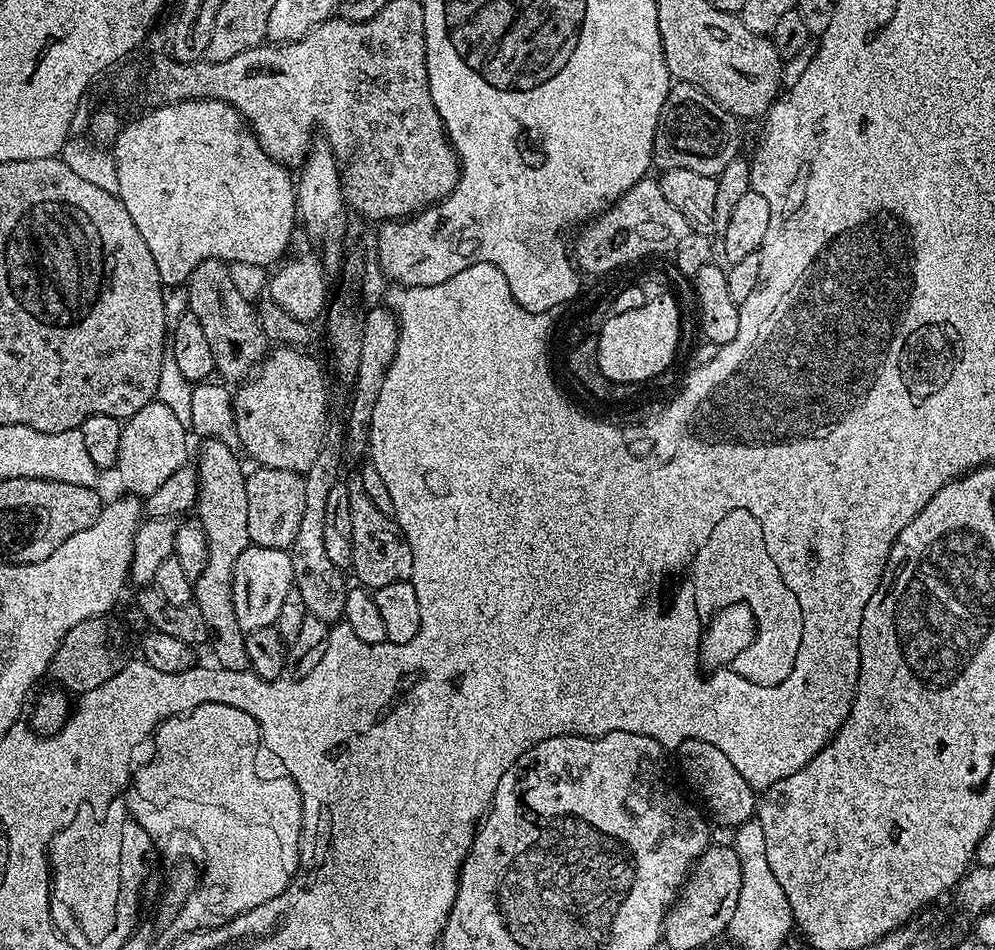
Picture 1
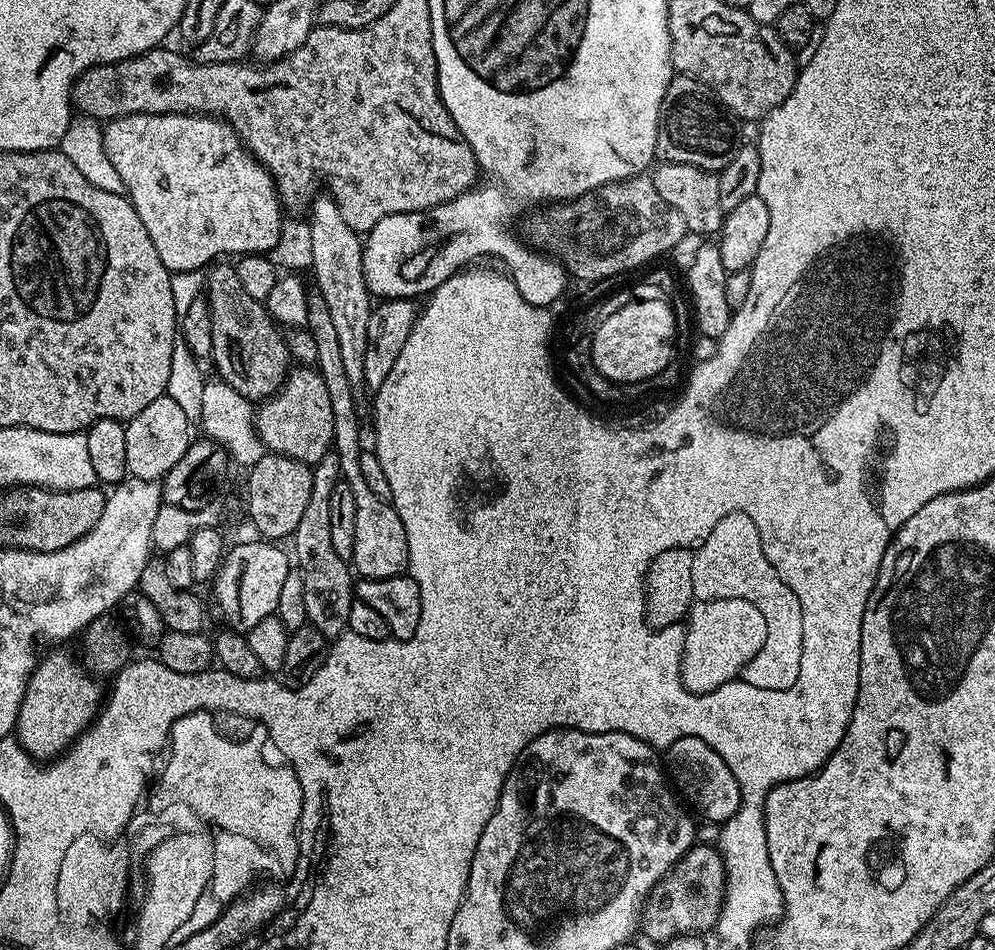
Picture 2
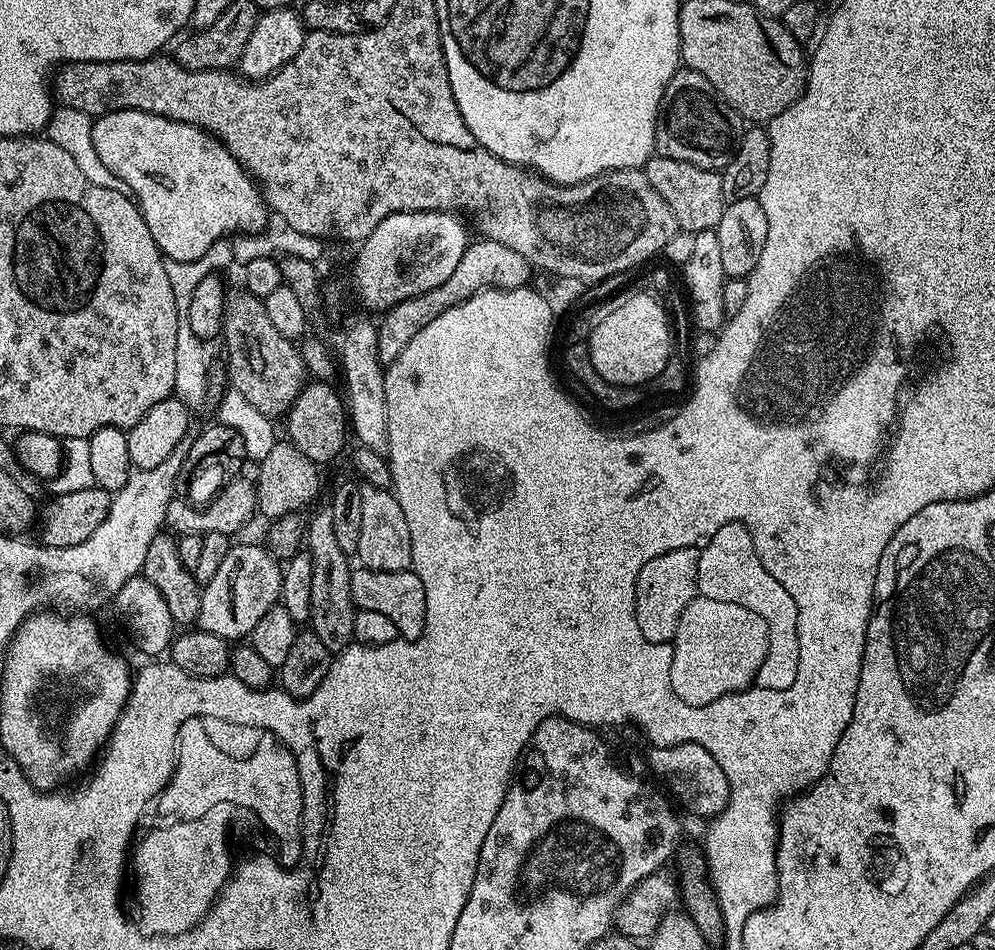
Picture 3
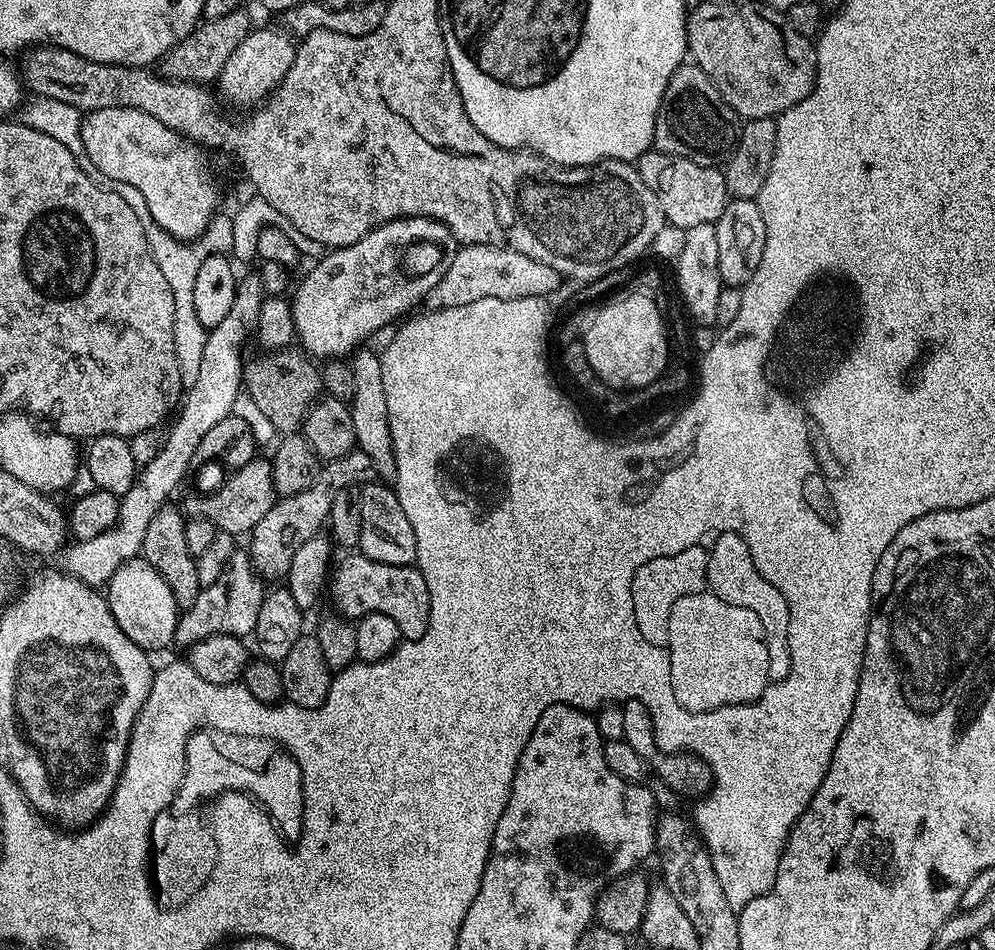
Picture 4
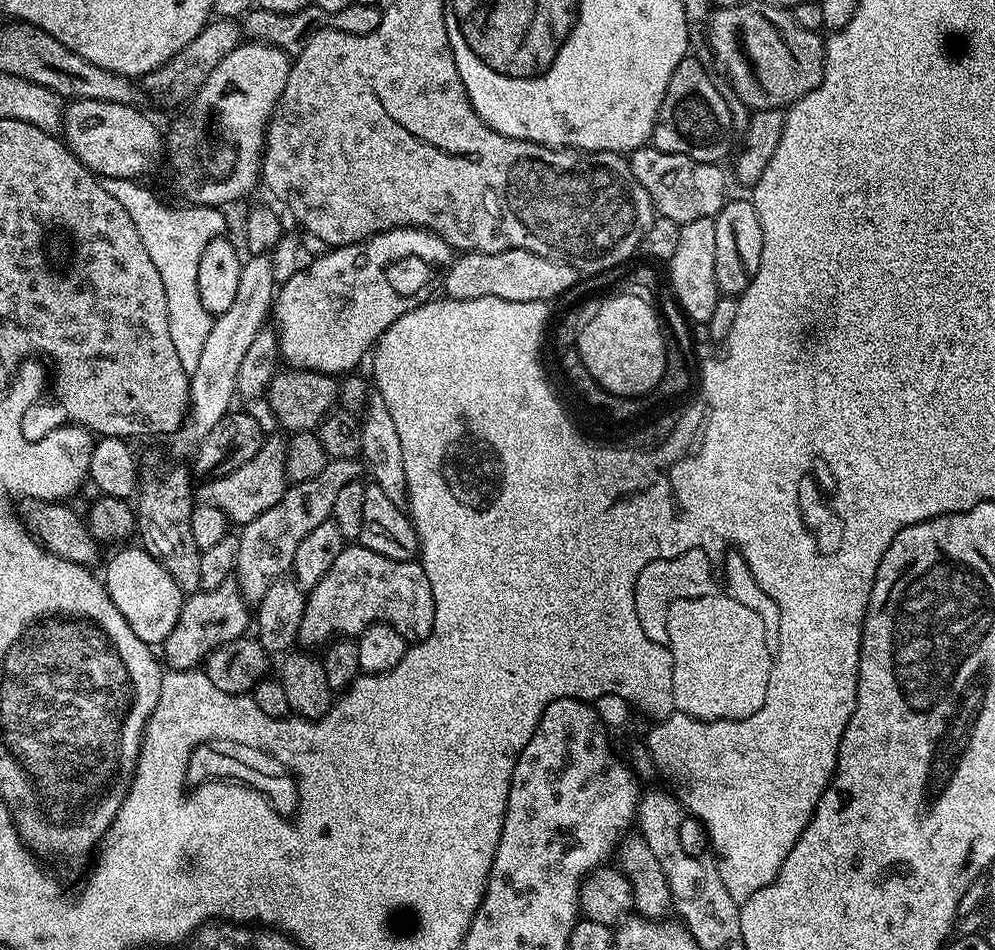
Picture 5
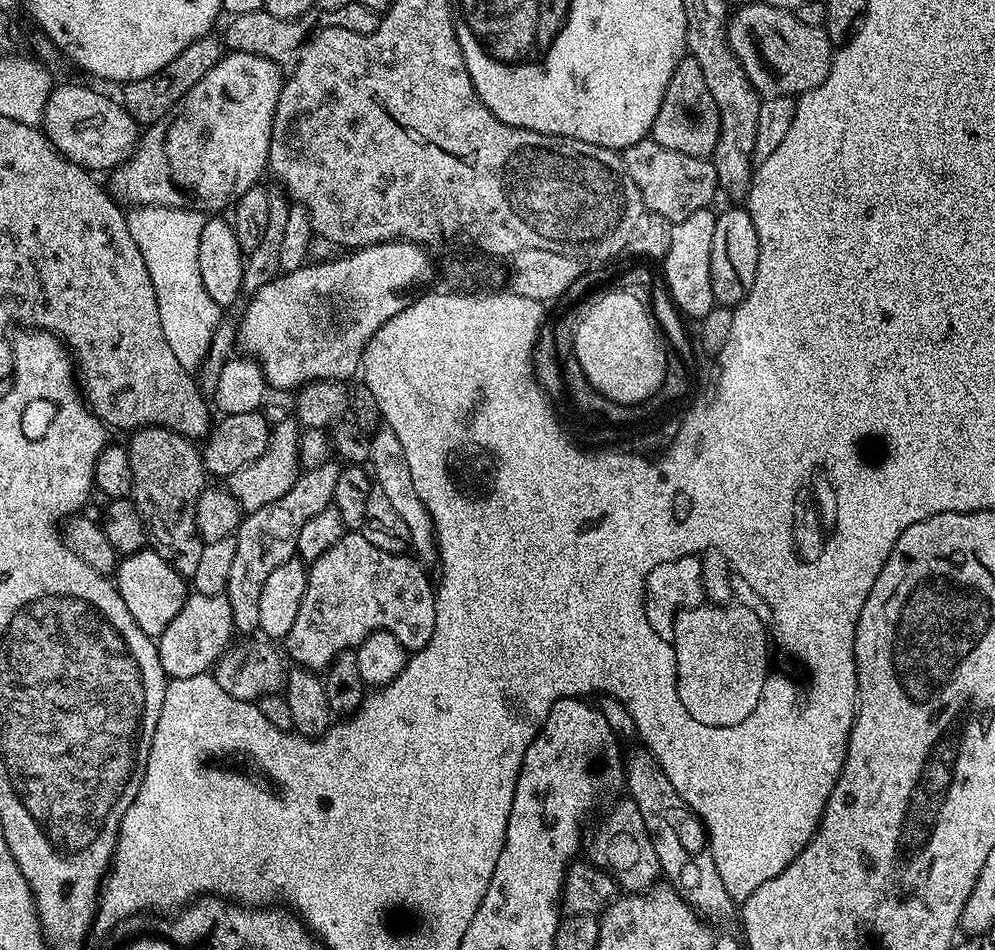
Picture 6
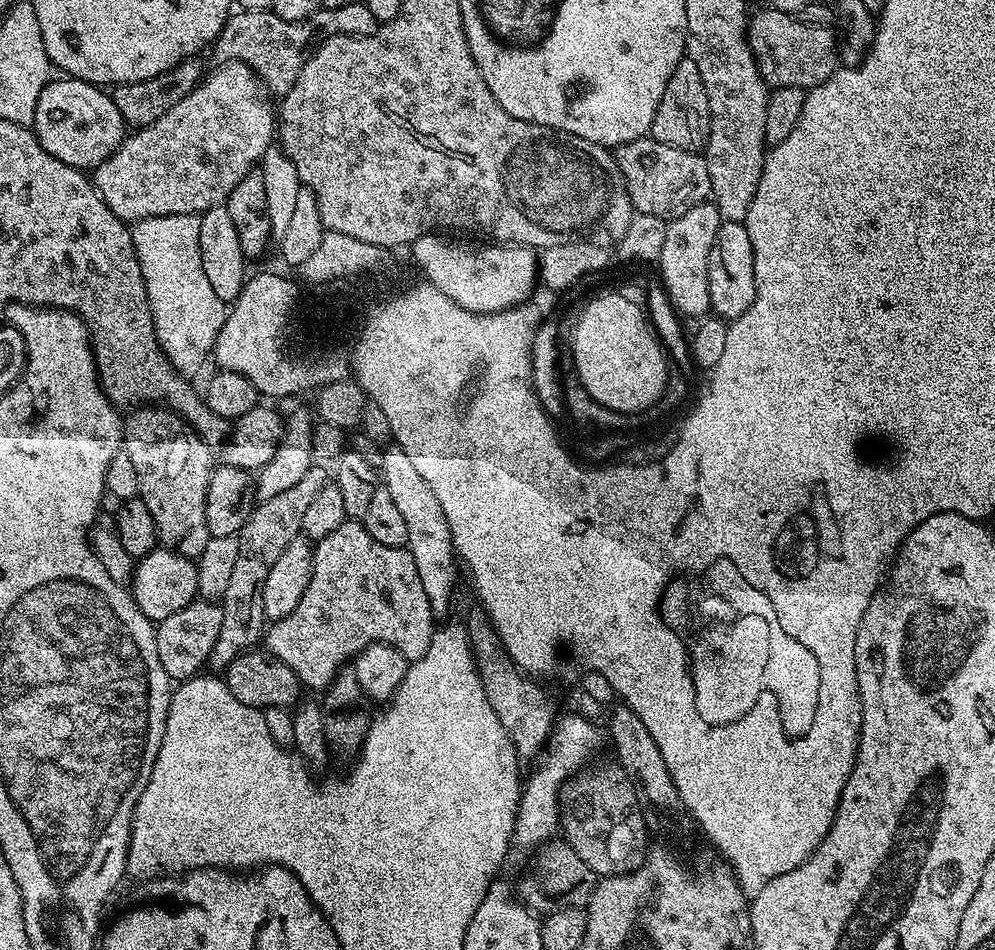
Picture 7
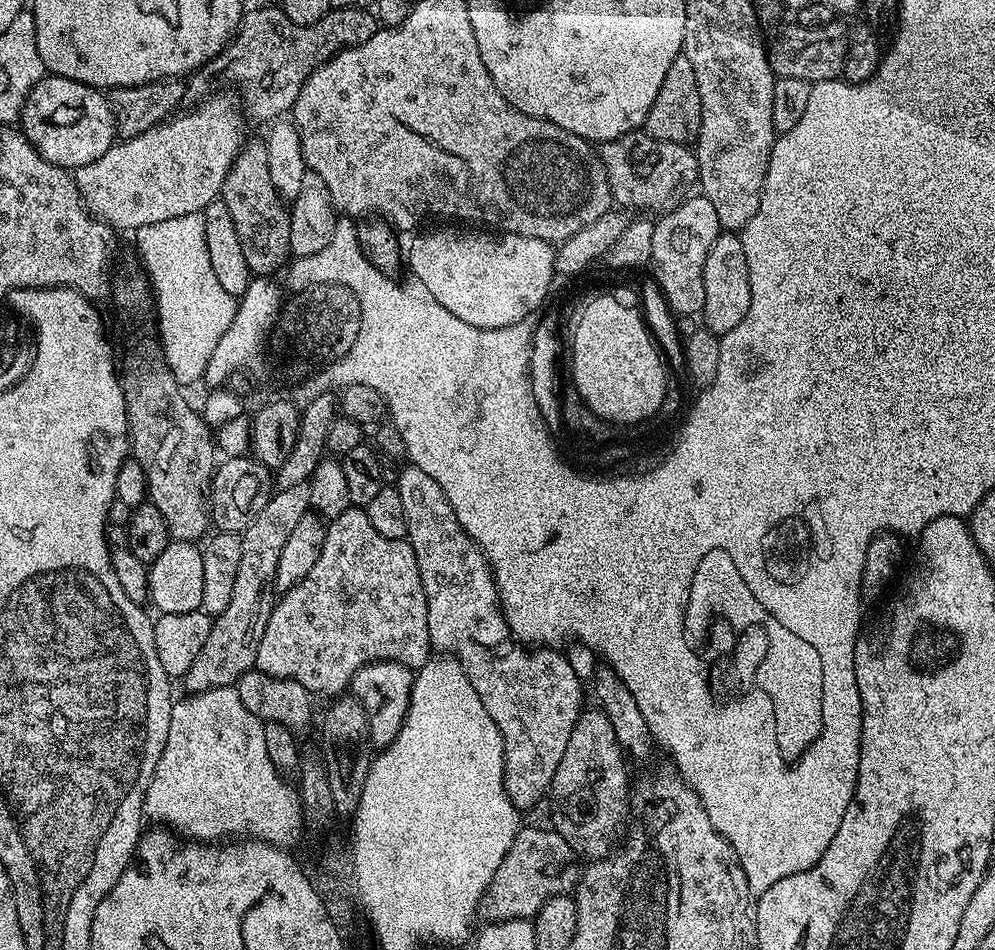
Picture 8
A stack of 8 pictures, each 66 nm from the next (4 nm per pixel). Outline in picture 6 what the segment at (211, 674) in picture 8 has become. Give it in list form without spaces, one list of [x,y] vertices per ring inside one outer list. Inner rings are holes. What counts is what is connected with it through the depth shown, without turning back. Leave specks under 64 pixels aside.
[[[330,459],[322,466],[301,471],[300,477],[278,498],[278,502],[270,502],[270,506],[262,506],[262,510],[247,513],[236,529],[236,545],[234,546],[234,562],[230,569],[227,597],[230,612],[234,614],[236,632],[248,634],[258,629],[258,601],[262,595],[262,586],[266,586],[266,578],[282,562],[296,556],[298,533],[302,526],[314,518],[314,514],[322,514],[322,510],[332,507],[334,486],[338,483],[341,465]]]

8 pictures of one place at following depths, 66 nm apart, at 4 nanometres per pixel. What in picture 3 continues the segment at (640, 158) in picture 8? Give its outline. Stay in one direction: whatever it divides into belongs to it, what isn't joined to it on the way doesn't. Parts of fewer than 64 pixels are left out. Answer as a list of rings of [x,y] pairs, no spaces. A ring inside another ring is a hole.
[[[654,154],[643,167],[643,172],[658,190],[662,202],[670,206],[677,225],[686,232],[710,232],[715,230],[724,213],[725,200],[722,192],[721,173],[711,168],[699,168],[678,158],[666,158]]]

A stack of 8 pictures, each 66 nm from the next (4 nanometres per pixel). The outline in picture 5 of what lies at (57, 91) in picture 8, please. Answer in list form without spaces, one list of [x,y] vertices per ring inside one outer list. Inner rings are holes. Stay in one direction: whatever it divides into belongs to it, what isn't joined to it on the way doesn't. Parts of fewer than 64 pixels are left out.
[[[74,100],[63,109],[62,139],[68,149],[97,177],[110,179],[140,178],[156,164],[160,152],[162,156],[162,132],[152,125],[148,116],[139,112],[139,107],[130,104],[111,104],[101,100]]]

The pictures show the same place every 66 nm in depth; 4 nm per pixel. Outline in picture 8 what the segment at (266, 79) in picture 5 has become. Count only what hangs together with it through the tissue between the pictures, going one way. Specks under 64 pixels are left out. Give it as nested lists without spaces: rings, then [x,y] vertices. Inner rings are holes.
[[[209,95],[195,106],[189,107],[192,108],[189,112],[181,111],[134,138],[117,139],[110,150],[102,154],[102,158],[94,158],[94,162],[75,169],[76,189],[84,207],[97,220],[113,229],[129,230],[154,226],[154,222],[167,222],[170,218],[182,218],[182,214],[203,213],[204,208],[223,193],[226,174],[246,143],[246,120],[241,109],[235,103],[232,105],[226,97],[216,95]]]

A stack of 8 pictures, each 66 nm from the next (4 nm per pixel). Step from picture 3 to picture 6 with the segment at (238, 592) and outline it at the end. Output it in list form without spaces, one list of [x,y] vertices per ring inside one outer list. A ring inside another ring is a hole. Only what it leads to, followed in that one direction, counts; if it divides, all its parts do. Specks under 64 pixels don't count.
[[[189,595],[182,610],[174,614],[170,626],[166,626],[166,630],[162,630],[162,634],[156,640],[158,662],[162,662],[165,677],[168,680],[177,680],[211,673],[216,661],[228,651],[233,643],[235,632],[234,614],[230,612],[227,595]]]

